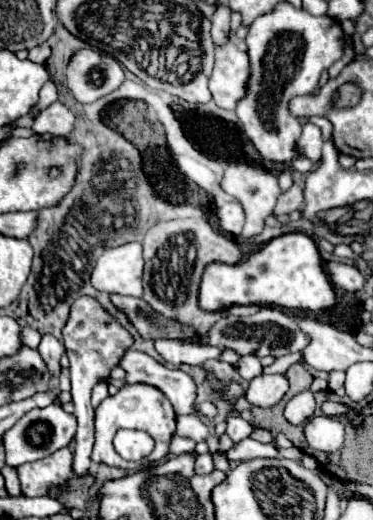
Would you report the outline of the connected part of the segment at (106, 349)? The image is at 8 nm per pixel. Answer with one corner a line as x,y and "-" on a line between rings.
79,297
75,305
71,305
69,319
63,327
63,343
67,349
67,357
71,361
71,395
73,395
73,407
77,417
77,447
75,447
75,459
73,469
77,475
85,475
91,467
91,447
93,447
93,405
91,405
91,389
101,383
101,379
109,377
109,373
119,365
119,357
133,345
131,333
111,315
103,309
103,305
93,297

